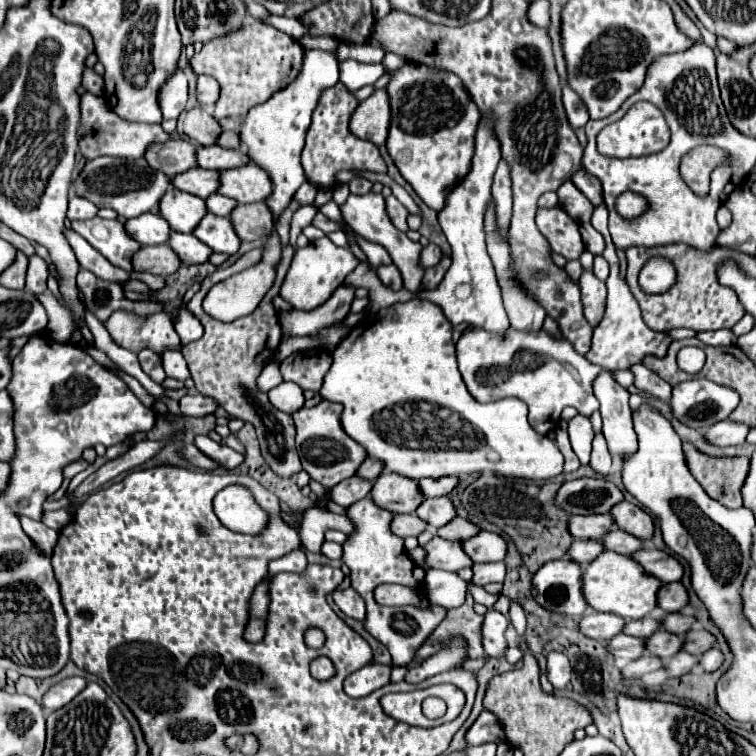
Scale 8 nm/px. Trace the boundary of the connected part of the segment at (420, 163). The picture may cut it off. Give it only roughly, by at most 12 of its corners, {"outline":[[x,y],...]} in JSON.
{"outline":[[391,72],[387,150],[433,210],[471,170],[479,108],[457,74]]}

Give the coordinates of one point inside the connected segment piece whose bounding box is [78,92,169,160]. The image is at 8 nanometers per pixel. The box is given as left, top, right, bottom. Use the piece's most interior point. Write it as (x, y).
(101, 132)

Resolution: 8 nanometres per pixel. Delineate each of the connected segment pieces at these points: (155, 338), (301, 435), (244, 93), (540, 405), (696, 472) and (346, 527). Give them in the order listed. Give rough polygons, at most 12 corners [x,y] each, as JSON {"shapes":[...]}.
{"shapes":[[[115,310],[105,328],[131,352],[181,350],[167,312]],[[323,400],[293,414],[303,470],[325,488],[367,458]],[[261,22],[191,58],[221,86],[213,118],[245,116],[293,82],[301,44]],[[509,326],[469,330],[457,362],[477,402],[529,406],[533,430],[561,408],[591,416],[601,366],[571,342]],[[683,444],[687,466],[725,508],[741,508],[747,456],[707,456]],[[311,508],[303,516],[303,546],[319,554],[329,528],[351,534],[349,518]]]}

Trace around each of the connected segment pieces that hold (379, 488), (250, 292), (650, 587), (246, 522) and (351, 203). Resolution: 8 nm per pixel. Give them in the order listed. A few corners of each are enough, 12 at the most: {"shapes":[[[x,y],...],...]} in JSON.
{"shapes":[[[385,470],[373,486],[375,504],[415,512],[423,492],[413,478]],[[273,230],[261,262],[215,284],[203,310],[221,322],[251,314],[275,282]],[[605,550],[583,572],[587,604],[627,622],[657,606],[661,580]],[[225,486],[213,510],[225,528],[259,536],[269,514],[251,490]],[[383,194],[339,206],[359,236],[389,250],[405,288],[421,292],[423,246],[393,226]]]}

